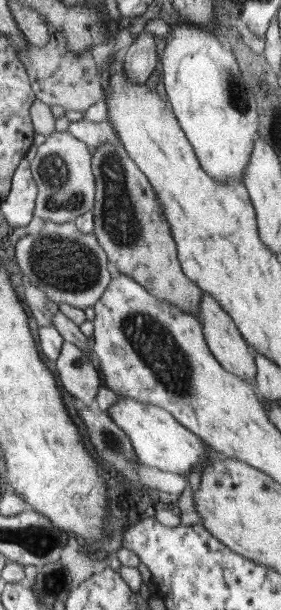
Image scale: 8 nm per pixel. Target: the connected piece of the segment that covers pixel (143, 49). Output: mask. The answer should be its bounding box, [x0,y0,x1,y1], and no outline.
[122,30,157,84]

